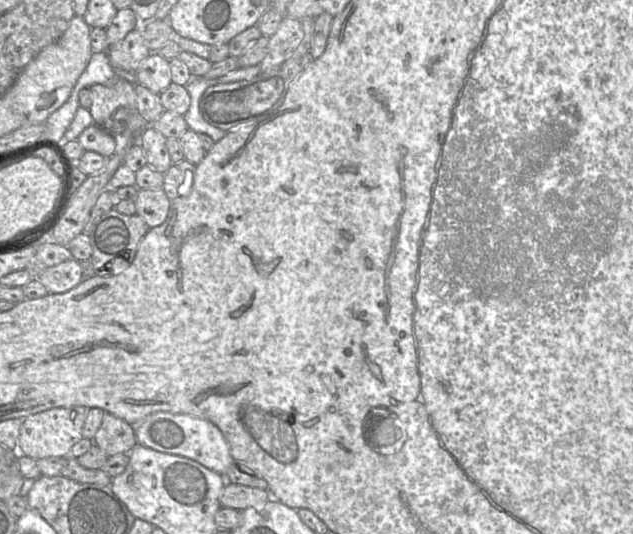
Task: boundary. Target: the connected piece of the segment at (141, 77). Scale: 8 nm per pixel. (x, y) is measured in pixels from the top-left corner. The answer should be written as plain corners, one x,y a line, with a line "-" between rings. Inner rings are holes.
150,53
135,72
136,84
160,94
171,83
170,62
159,53

